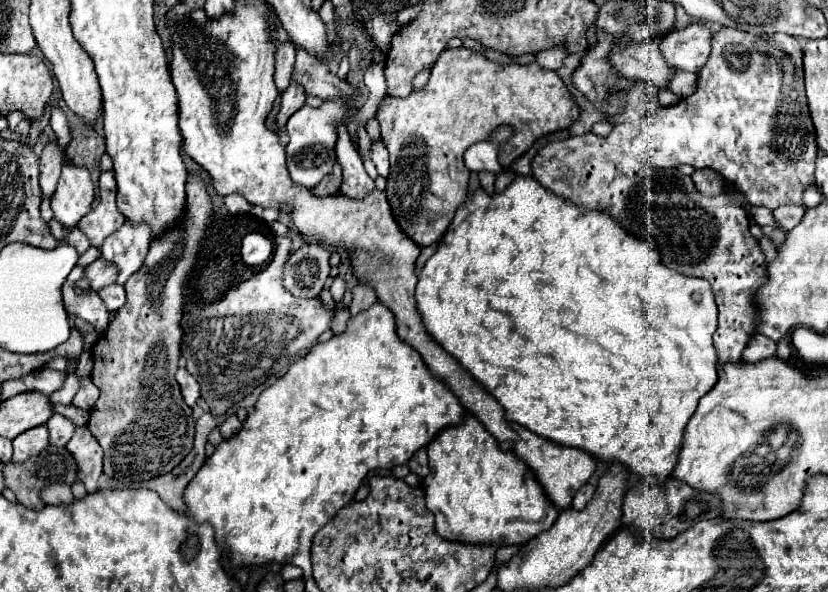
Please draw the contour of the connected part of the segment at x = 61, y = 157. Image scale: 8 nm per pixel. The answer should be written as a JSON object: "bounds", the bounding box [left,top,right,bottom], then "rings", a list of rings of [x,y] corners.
{"bounds":[39,142,67,196],"rings":[[[47,142],[43,154],[39,156],[39,170],[41,170],[41,194],[51,196],[55,192],[55,186],[61,176],[61,168],[65,164],[67,148],[61,148],[59,142]]]}

